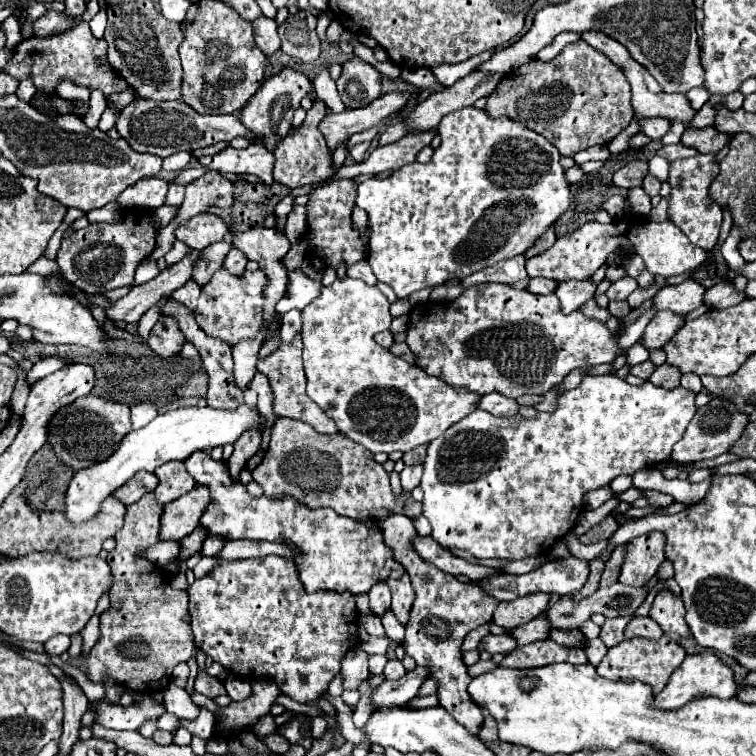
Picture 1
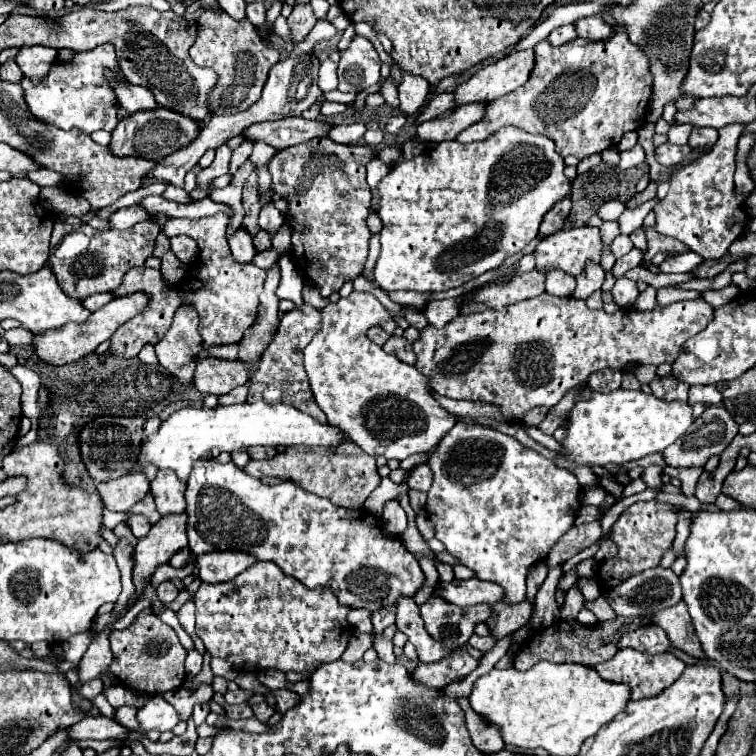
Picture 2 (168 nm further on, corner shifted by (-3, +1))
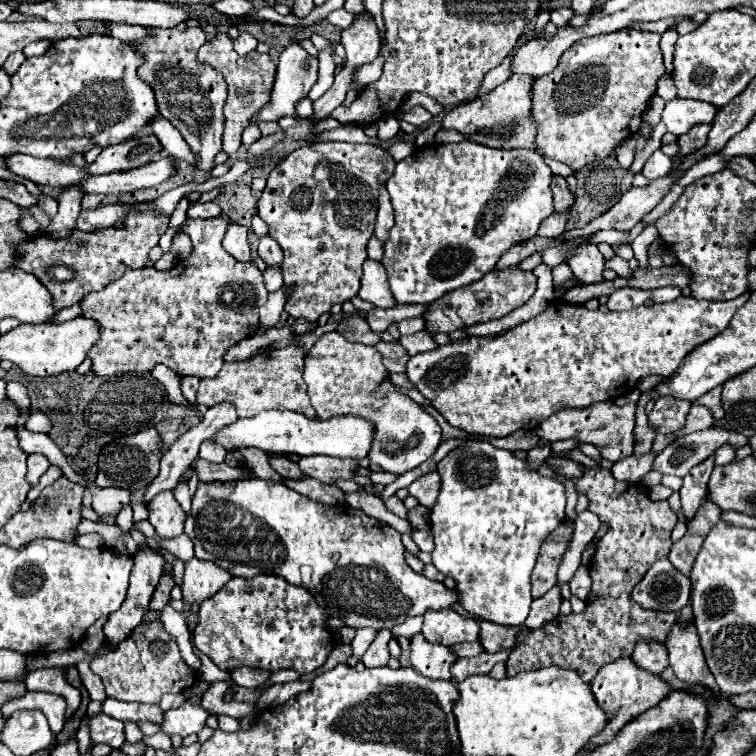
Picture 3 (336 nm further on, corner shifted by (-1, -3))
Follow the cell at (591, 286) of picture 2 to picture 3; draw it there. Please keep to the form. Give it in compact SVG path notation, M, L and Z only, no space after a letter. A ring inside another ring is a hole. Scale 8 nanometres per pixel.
M584 245L568 261L570 269L582 283L600 283L604 271L604 257L596 245Z

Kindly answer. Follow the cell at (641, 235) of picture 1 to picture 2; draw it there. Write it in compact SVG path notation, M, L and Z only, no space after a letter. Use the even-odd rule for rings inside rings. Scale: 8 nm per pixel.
M578 227L568 231L558 231L554 237L546 237L534 249L536 269L548 273L552 269L560 269L570 275L578 275L584 271L586 261L598 263L604 253L604 241L598 227Z

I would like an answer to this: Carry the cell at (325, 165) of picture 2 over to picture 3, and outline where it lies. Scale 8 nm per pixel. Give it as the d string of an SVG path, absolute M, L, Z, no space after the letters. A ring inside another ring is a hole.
M312 143L312 145L302 145L300 149L292 151L282 163L278 163L270 175L268 175L268 183L266 189L262 193L262 197L256 203L258 215L260 219L268 225L268 235L282 247L284 251L284 263L282 263L282 275L284 275L284 287L288 287L288 299L284 305L284 311L288 315L292 315L294 319L308 319L308 323L318 323L320 315L328 313L330 307L334 303L344 303L350 301L358 289L360 289L360 273L362 273L362 263L366 259L366 243L374 233L374 219L376 219L376 211L378 211L378 189L392 177L394 173L394 165L396 161L392 159L392 155L378 147L378 145L352 145L352 143Z

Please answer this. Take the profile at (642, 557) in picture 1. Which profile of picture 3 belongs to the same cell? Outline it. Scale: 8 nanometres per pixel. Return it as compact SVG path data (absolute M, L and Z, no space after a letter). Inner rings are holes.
M584 467L582 477L572 481L578 495L588 497L588 511L596 513L600 523L608 525L608 531L600 539L588 565L592 587L586 597L586 609L582 613L560 615L536 631L522 629L514 659L510 657L510 663L506 661L508 677L520 671L556 665L574 669L584 683L590 683L602 665L630 657L638 641L666 643L678 617L676 613L648 611L630 599L632 589L652 567L652 563L660 557L668 557L670 553L670 533L678 517L670 511L668 501L650 501L648 489L642 483L620 483L612 477L610 469L602 467Z

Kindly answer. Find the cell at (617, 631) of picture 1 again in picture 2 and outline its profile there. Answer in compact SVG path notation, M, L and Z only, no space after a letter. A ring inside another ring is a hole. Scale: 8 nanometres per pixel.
M600 595L598 599L594 601L586 601L585 607L590 609L596 615L599 621L607 621L616 617L614 611L612 611L609 603L603 595Z

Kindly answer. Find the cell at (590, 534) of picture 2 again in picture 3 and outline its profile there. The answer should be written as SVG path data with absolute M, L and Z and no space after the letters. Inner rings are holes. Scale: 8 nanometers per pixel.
M566 521L558 525L544 541L534 573L532 573L532 597L542 597L556 585L556 571L564 549L568 549L568 537L572 535L572 523Z

